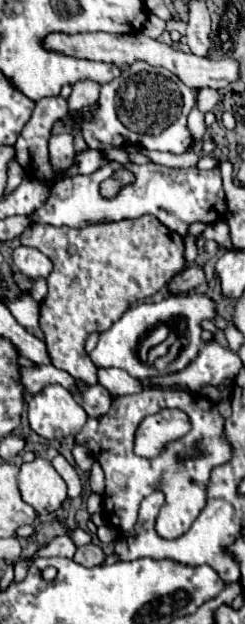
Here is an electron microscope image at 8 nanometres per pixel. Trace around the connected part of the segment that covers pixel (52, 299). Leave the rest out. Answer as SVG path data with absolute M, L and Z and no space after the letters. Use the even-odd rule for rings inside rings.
M151 215L111 225L89 225L87 229L33 223L19 239L21 245L35 247L53 261L53 271L47 277L49 295L41 303L45 345L51 363L85 387L99 383L97 369L83 349L85 339L91 333L107 331L131 303L153 297L185 267L183 237Z

